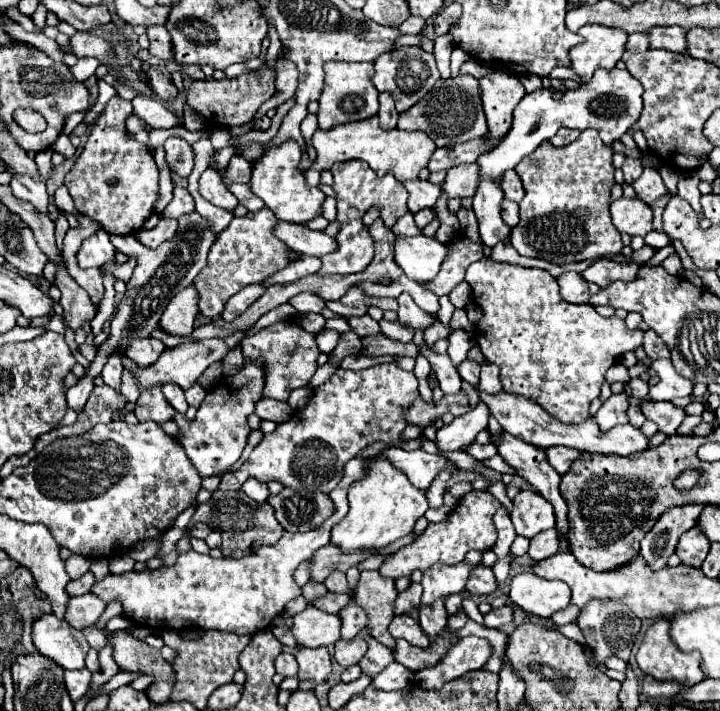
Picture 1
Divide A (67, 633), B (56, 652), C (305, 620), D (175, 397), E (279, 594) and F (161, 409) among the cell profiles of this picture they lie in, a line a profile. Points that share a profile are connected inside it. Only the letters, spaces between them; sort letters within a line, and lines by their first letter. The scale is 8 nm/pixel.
A B
C
D
E
F

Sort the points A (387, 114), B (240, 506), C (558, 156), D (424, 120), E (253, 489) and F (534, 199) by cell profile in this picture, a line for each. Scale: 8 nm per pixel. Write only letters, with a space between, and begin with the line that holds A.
A
B
C F
D
E

